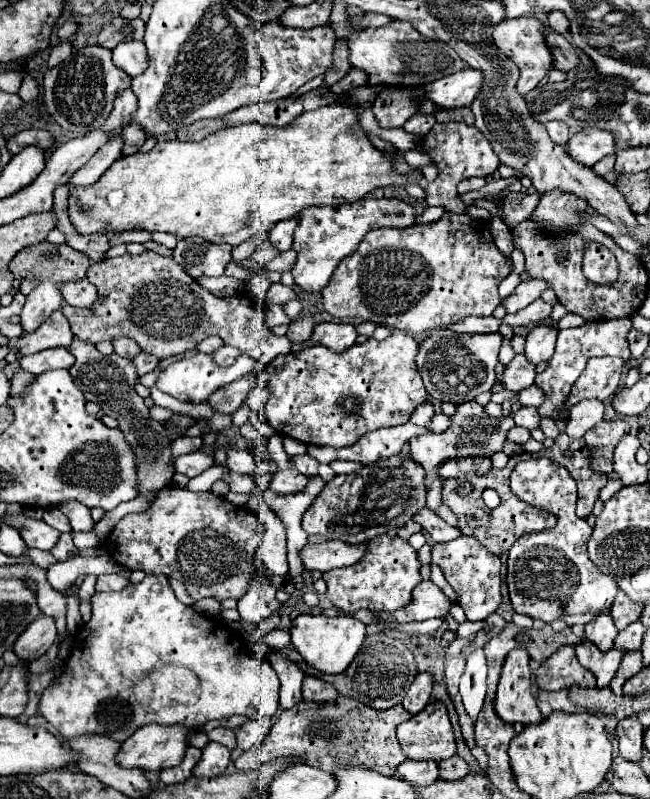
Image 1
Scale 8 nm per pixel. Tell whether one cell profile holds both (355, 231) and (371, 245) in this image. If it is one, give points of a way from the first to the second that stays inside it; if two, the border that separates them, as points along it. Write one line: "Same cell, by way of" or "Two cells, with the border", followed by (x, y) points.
Two cells, with the border (337, 268), (345, 260), (345, 257), (353, 255), (357, 251), (361, 241), (365, 238), (365, 235), (369, 234), (369, 231), (385, 227), (406, 227)

